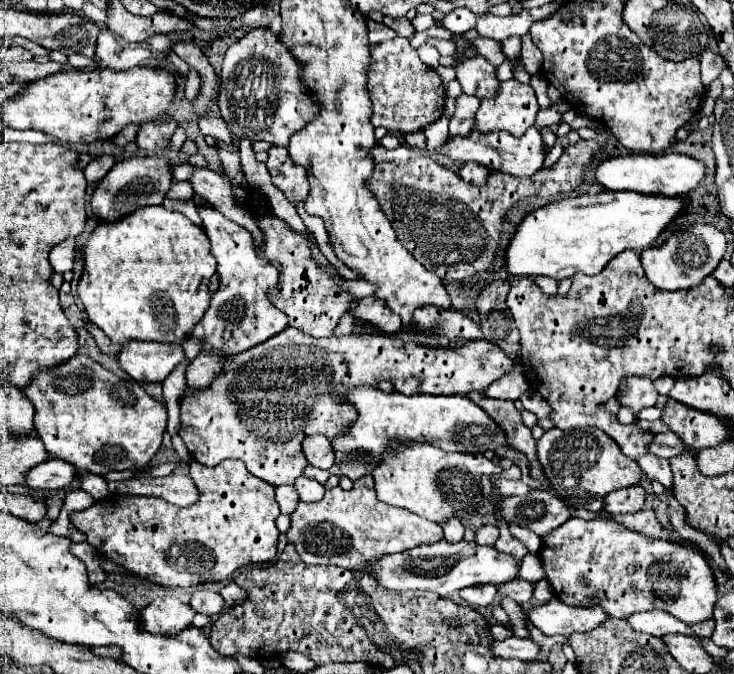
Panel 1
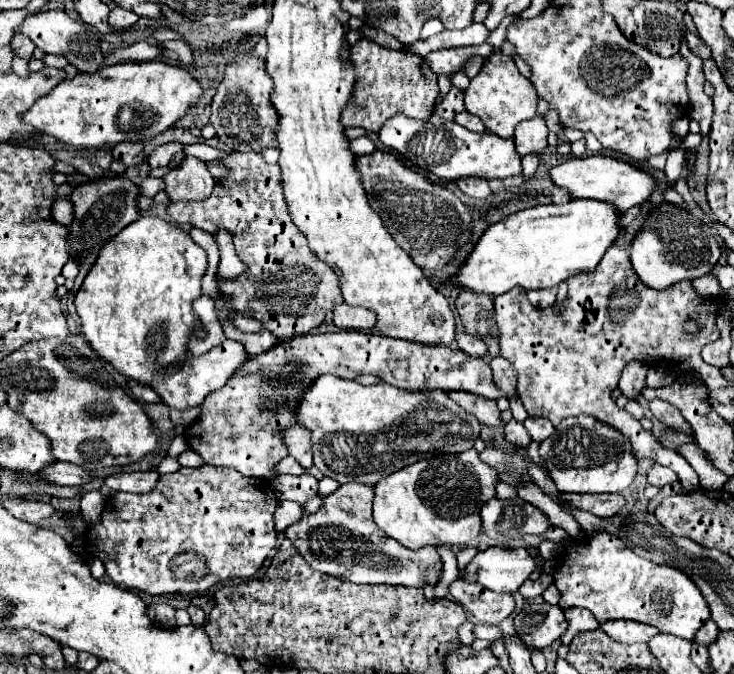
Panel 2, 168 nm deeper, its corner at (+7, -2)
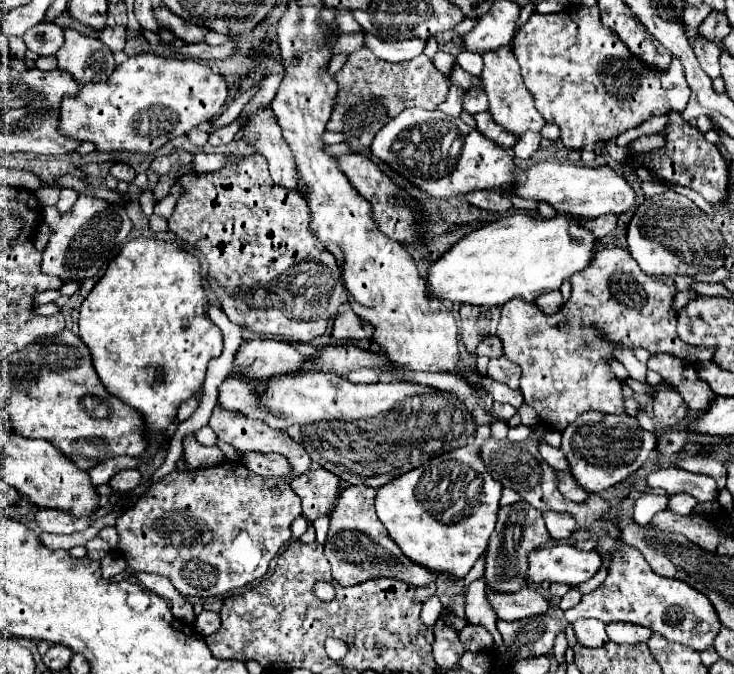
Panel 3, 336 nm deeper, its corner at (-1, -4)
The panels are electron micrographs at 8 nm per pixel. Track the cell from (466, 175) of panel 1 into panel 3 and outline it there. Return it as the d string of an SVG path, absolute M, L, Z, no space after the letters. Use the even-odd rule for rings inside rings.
M471 191L465 195L465 199L479 207L479 209L487 209L487 211L497 211L497 213L505 213L511 209L511 201L497 193L497 191Z

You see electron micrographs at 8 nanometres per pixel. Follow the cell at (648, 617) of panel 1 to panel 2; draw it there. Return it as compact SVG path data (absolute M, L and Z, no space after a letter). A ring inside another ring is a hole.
M607 621L601 625L601 629L615 641L621 643L647 643L651 637L659 633L653 625L643 625L639 621Z

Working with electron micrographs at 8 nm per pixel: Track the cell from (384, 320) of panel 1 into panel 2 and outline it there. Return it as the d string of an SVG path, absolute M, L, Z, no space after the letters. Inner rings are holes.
M341 303L333 309L333 323L345 331L371 331L375 325L375 313L363 307L349 307L347 303Z

